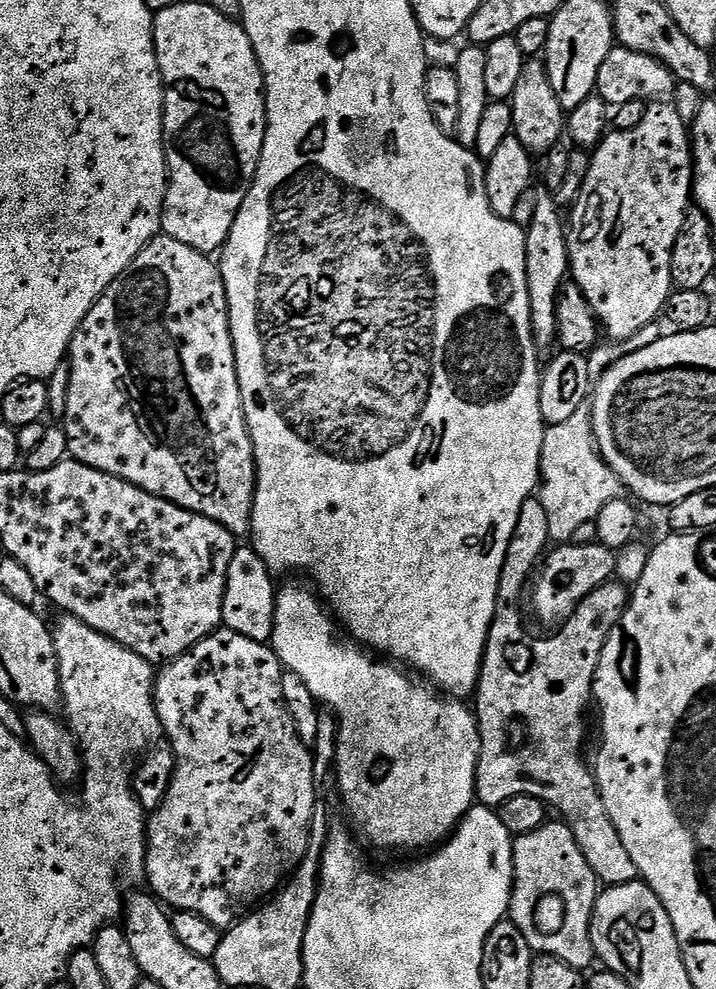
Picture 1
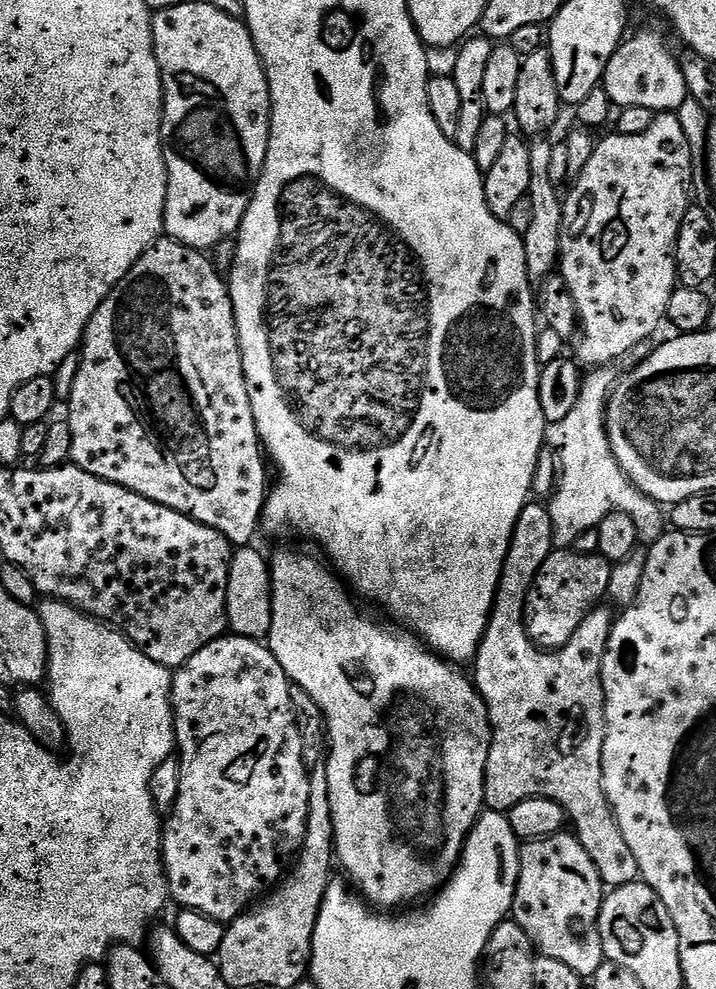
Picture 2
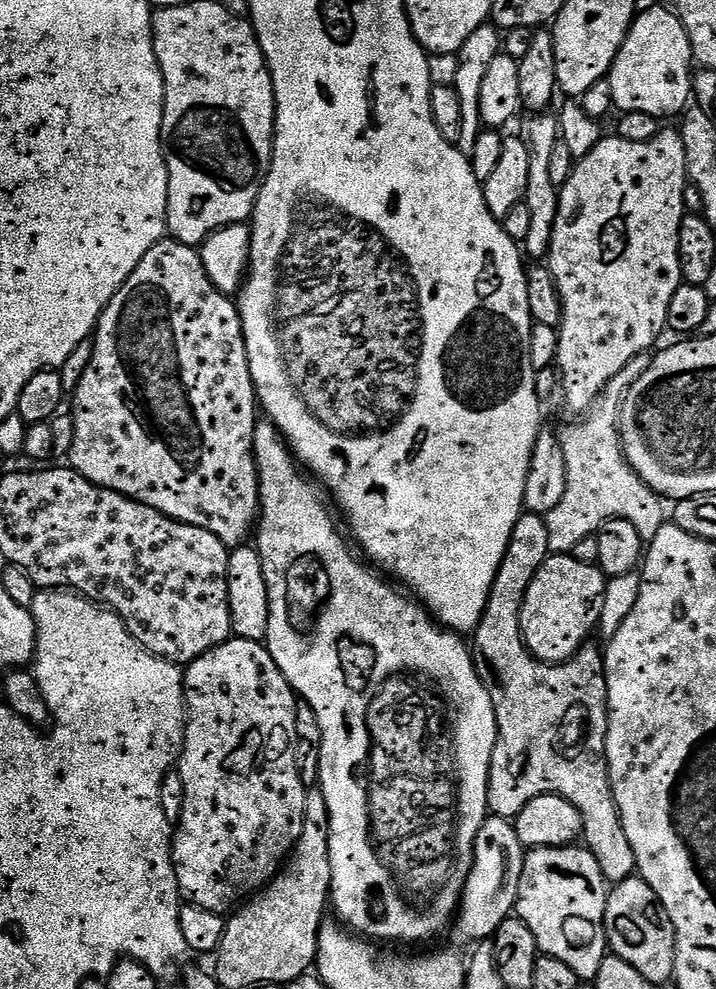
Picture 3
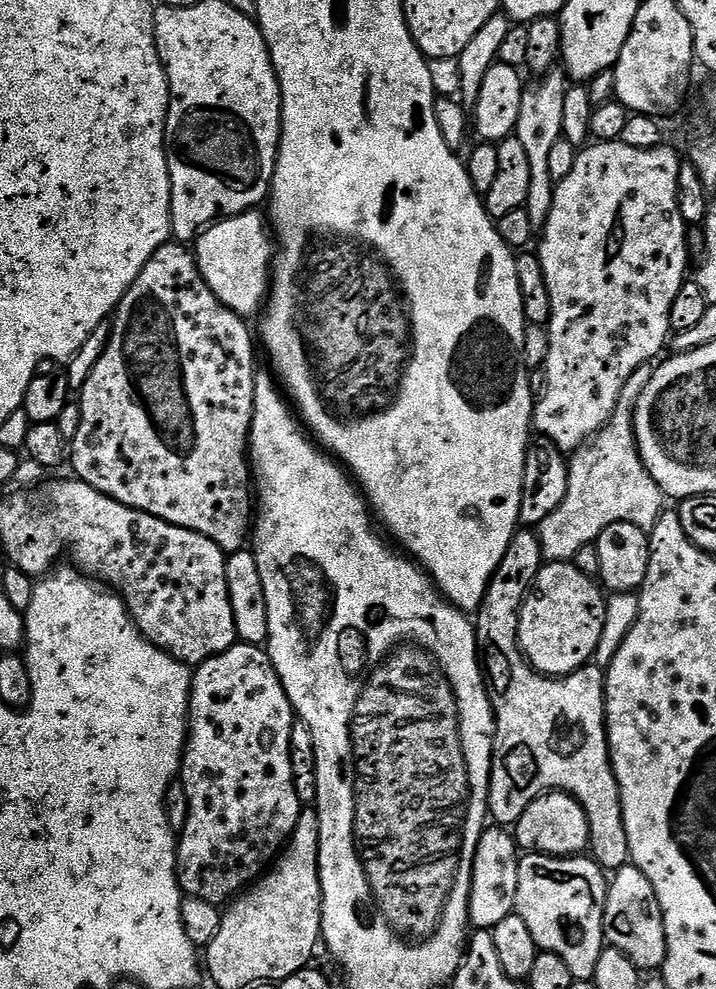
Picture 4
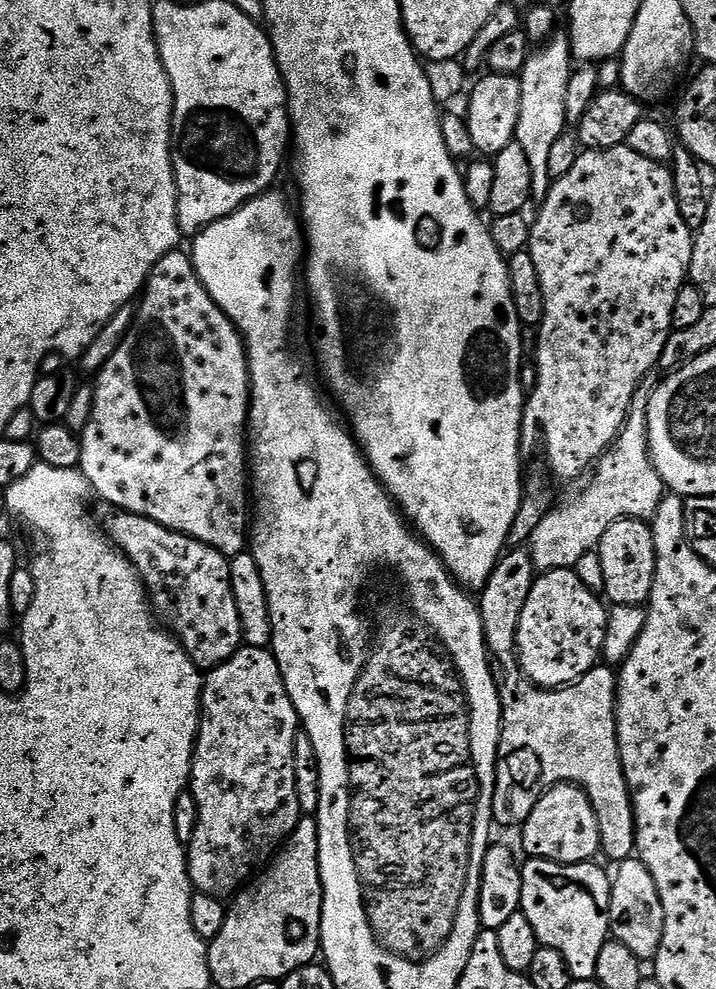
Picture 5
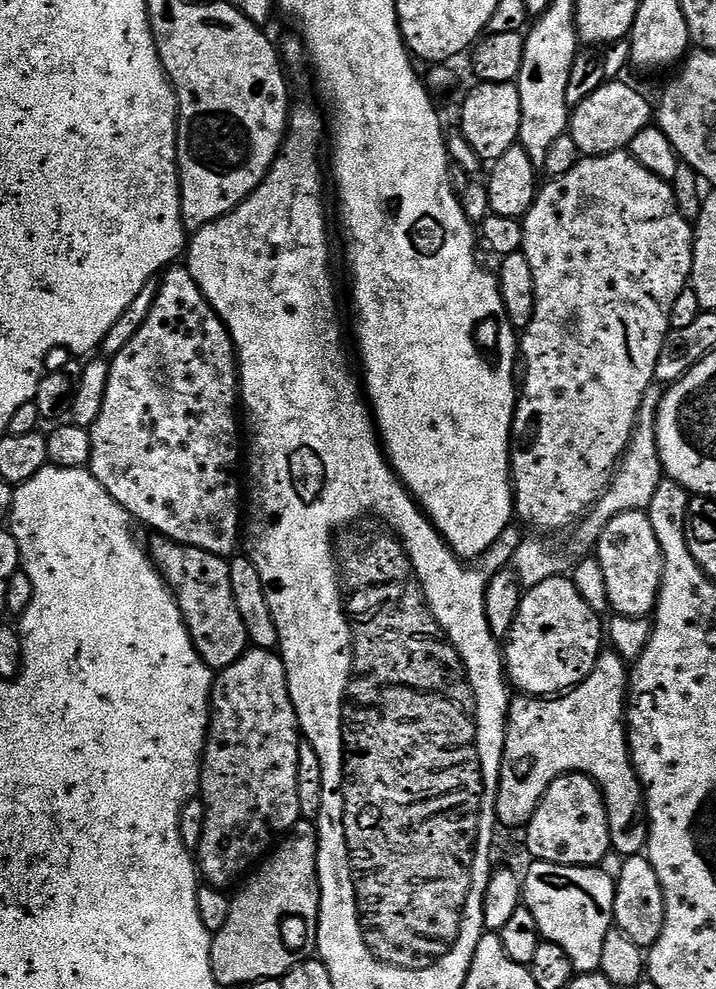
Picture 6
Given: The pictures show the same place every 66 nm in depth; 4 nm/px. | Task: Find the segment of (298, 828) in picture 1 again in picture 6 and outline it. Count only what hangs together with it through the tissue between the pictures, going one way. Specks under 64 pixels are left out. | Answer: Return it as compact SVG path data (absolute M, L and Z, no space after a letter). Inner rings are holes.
M253 647L215 677L212 719L208 722L208 743L204 746L198 793L206 810L206 826L198 849L198 872L203 879L204 876L208 879L205 881L211 887L227 889L227 884L234 883L240 875L243 877L302 819L298 806L298 746L301 739L296 711L288 693L284 661L275 651Z

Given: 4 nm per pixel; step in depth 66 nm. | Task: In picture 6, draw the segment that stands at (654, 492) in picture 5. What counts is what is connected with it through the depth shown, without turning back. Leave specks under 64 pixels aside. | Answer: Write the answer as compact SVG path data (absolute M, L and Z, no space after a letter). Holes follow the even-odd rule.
M653 382L649 386L645 404L636 411L638 423L628 445L628 451L624 453L624 458L620 461L600 501L592 505L590 511L579 521L575 529L575 532L577 531L576 547L570 544L561 547L552 541L555 539L548 536L533 536L534 538L528 536L519 544L518 550L515 551L512 568L523 589L533 588L548 577L569 573L575 568L578 560L583 559L599 543L602 530L606 530L608 523L618 518L618 514L643 512L650 506L654 498L654 490L658 490L662 479L654 410L660 407L660 400L664 393L665 389L659 383Z

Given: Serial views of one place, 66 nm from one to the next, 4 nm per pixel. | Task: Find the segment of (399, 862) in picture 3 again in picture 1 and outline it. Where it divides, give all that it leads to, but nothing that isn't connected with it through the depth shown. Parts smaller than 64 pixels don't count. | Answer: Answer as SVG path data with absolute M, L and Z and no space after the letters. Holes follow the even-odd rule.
M288 584L285 588L283 585L277 591L276 609L274 610L274 630L272 631L270 647L275 652L276 657L280 659L281 665L287 671L298 674L298 678L306 686L306 690L310 690L310 694L314 694L316 701L323 705L325 709L330 710L339 723L340 729L336 735L334 780L336 776L337 782L340 783L340 796L344 799L344 808L352 815L353 825L351 824L351 827L355 829L358 836L358 831L360 831L361 837L359 836L359 839L365 845L367 845L366 843L373 844L376 848L435 849L451 837L454 829L459 826L461 820L467 816L469 810L477 803L476 775L478 774L478 762L480 761L482 742L480 741L480 731L478 730L478 722L476 721L473 709L469 705L467 708L464 705L467 703L461 702L459 699L447 694L438 694L435 687L429 686L419 679L416 679L417 681L411 680L407 676L409 673L403 667L397 666L392 662L385 662L383 659L369 654L363 647L349 642L347 639L344 639L345 641L336 640L336 632L338 633L337 621L319 595L311 587L308 588L299 588L296 584Z

